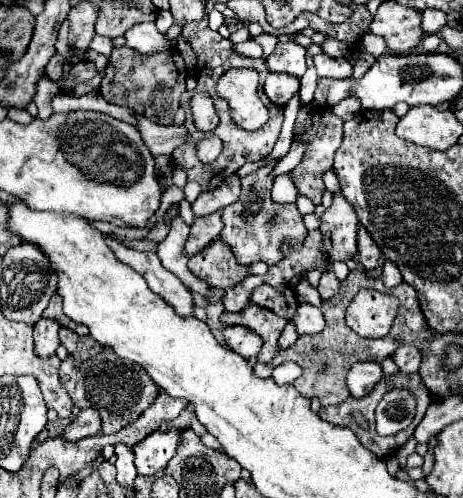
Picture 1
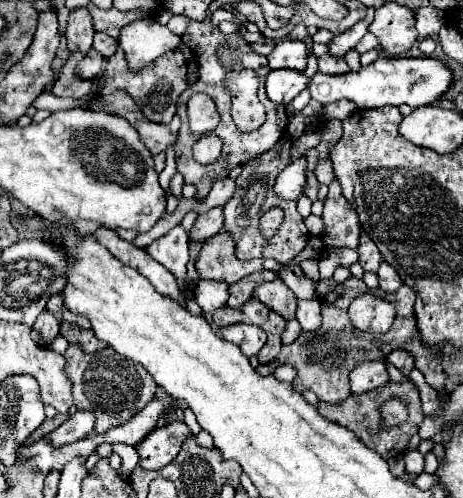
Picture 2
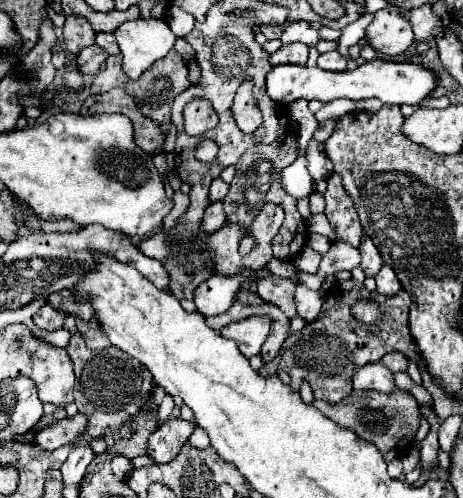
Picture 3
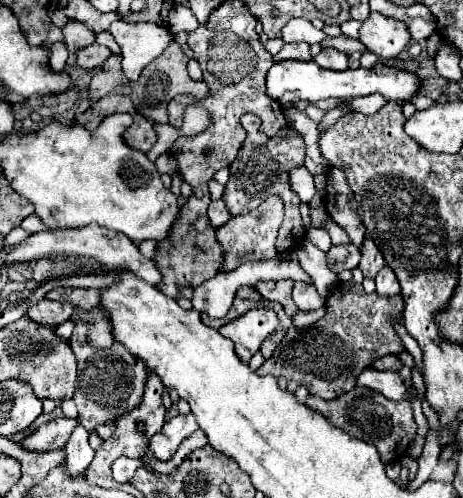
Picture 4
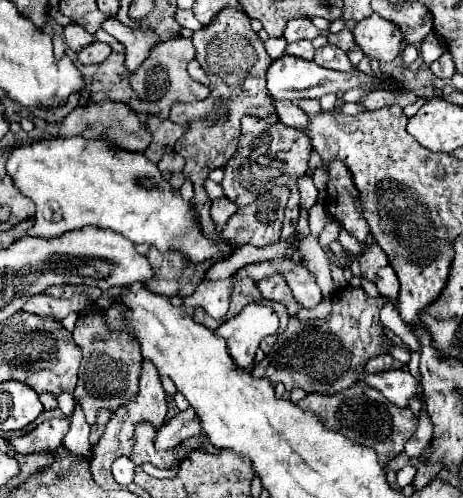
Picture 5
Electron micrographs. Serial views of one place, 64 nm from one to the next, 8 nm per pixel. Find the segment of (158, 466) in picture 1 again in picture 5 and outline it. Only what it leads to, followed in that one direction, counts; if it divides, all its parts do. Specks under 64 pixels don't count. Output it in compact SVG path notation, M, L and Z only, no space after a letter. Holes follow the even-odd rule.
M190 406L184 412L178 412L172 420L168 420L156 436L156 446L160 450L168 450L178 446L182 440L190 438L190 436L198 436L202 434L202 422L200 416L196 414L196 410Z

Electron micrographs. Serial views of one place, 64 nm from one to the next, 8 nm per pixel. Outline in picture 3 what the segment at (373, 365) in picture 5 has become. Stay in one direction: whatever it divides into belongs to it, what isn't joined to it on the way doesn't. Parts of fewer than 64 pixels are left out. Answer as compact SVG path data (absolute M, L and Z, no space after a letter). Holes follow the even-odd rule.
M392 352L392 354L384 356L380 362L382 362L390 372L406 372L406 366L408 366L406 356L400 354L400 352Z

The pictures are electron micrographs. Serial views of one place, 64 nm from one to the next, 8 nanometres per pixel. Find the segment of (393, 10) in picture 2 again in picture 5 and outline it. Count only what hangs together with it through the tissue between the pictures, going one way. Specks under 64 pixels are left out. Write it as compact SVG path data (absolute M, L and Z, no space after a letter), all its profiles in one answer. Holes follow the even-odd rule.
M378 14L360 20L354 26L352 34L356 46L364 52L364 56L378 62L390 62L402 50L402 32Z

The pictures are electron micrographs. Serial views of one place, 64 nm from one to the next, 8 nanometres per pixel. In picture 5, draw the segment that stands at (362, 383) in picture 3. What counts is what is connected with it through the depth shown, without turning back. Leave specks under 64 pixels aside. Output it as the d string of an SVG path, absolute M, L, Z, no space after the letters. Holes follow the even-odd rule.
M388 370L388 372L374 374L374 376L366 376L364 380L368 386L380 390L392 404L396 404L400 408L408 408L412 398L416 398L424 408L422 382L418 382L406 370Z

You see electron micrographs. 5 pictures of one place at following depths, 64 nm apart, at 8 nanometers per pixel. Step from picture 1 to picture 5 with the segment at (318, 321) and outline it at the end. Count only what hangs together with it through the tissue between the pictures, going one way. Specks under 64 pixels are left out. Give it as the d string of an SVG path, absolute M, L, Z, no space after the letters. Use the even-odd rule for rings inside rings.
M298 260L290 272L282 272L286 278L288 286L292 288L294 298L304 306L304 308L314 308L320 300L320 286L316 284L316 276L306 268L304 260Z

